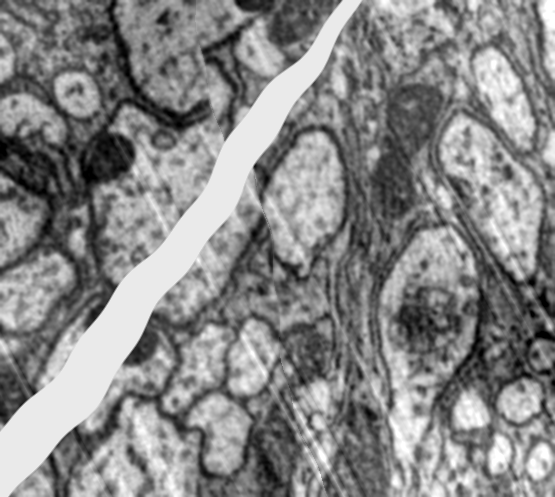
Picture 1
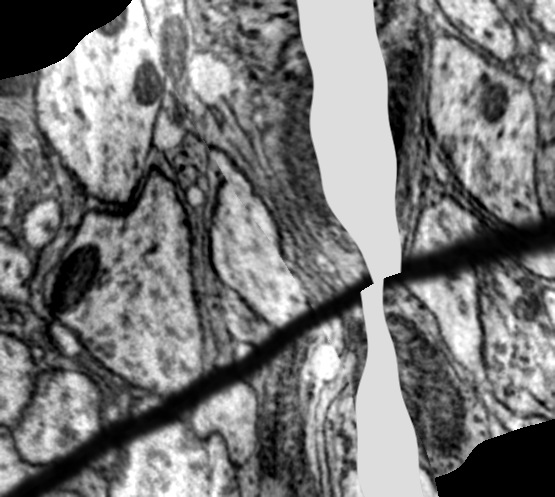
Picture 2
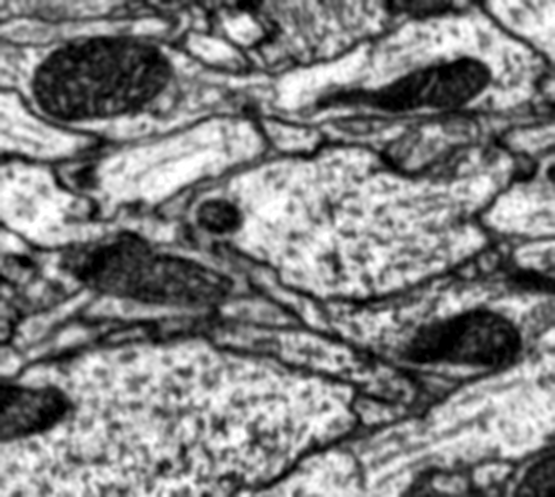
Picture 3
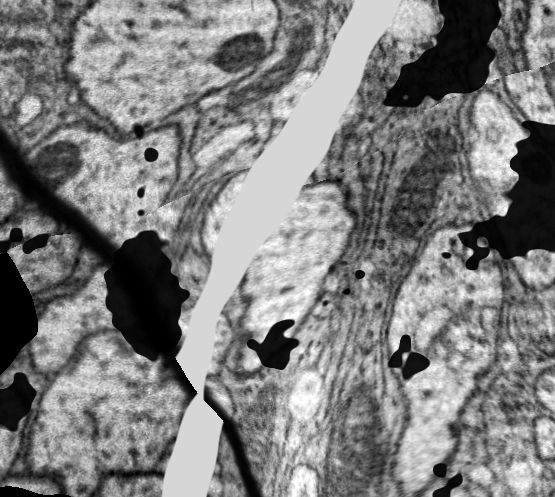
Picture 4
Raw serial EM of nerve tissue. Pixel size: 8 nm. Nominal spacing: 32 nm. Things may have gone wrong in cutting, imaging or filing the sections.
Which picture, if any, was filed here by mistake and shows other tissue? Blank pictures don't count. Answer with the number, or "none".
3

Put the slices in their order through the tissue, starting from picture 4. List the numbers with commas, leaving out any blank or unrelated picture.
4, 2, 1

